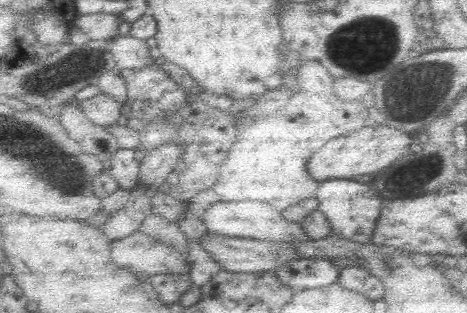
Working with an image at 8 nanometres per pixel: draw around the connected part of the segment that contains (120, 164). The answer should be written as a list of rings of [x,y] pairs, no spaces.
[[[118,150],[110,162],[103,164],[103,169],[116,179],[120,189],[132,192],[140,186],[140,156],[135,150]]]

